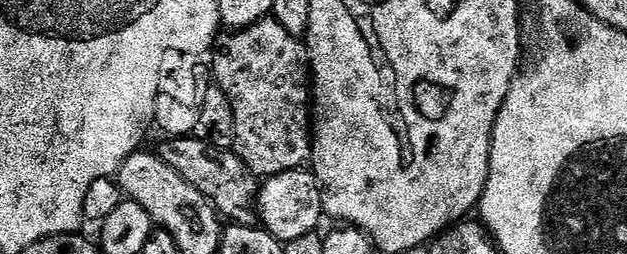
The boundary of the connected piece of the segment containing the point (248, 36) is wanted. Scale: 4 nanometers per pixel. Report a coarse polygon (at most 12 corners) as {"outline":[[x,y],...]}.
{"outline":[[267,18],[227,31],[213,79],[259,178],[314,155],[310,52]]}

